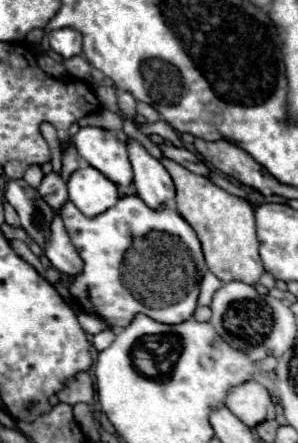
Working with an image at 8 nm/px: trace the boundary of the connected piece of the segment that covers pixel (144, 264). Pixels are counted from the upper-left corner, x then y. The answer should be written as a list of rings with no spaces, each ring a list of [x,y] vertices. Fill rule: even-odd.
[[[124,196],[110,210],[94,218],[86,218],[72,202],[66,202],[62,206],[62,218],[72,244],[84,260],[84,272],[70,278],[70,292],[84,310],[100,316],[116,330],[128,326],[136,314],[146,314],[162,324],[180,324],[192,318],[200,282],[208,268],[196,232],[174,208],[156,212],[138,196]],[[170,258],[172,264],[166,264]],[[120,268],[122,280],[130,288],[120,280]]]

